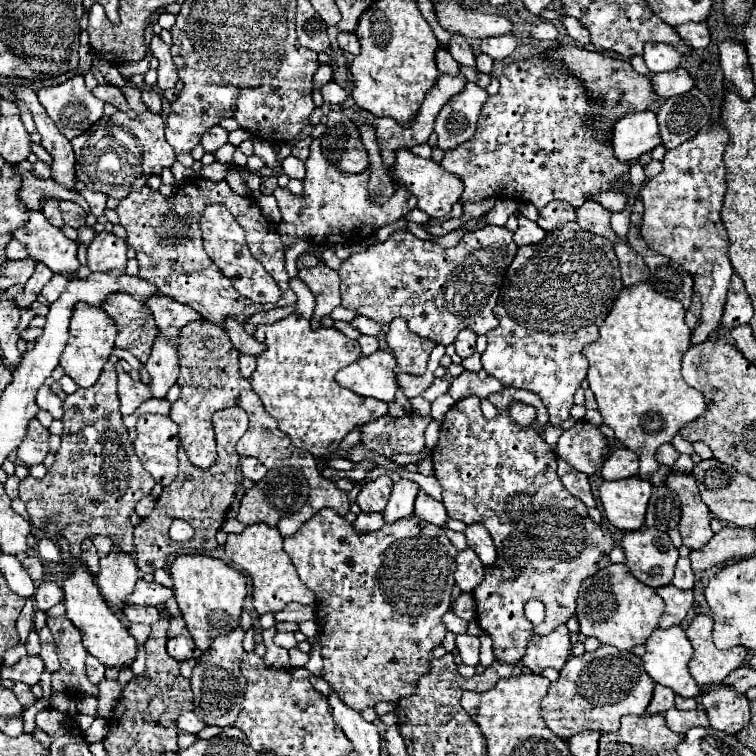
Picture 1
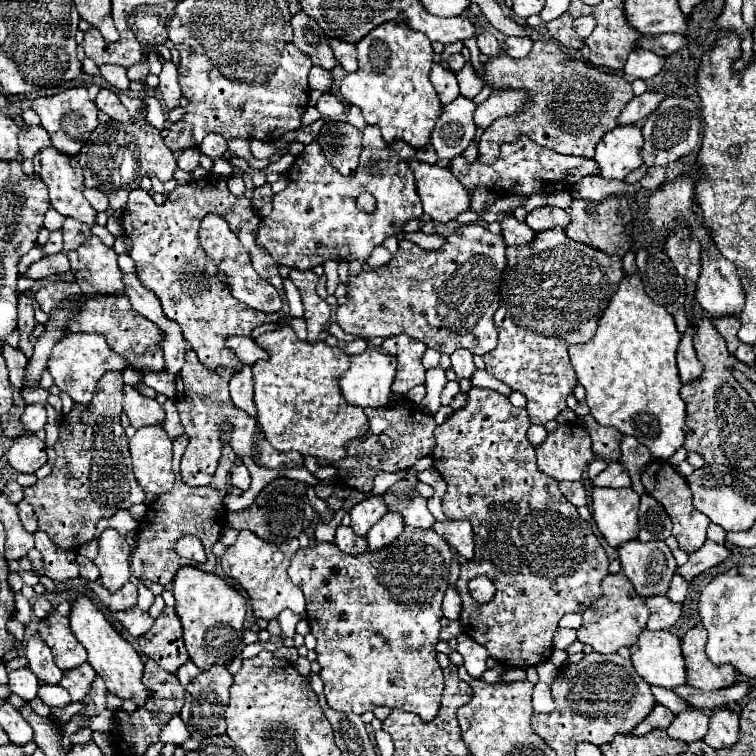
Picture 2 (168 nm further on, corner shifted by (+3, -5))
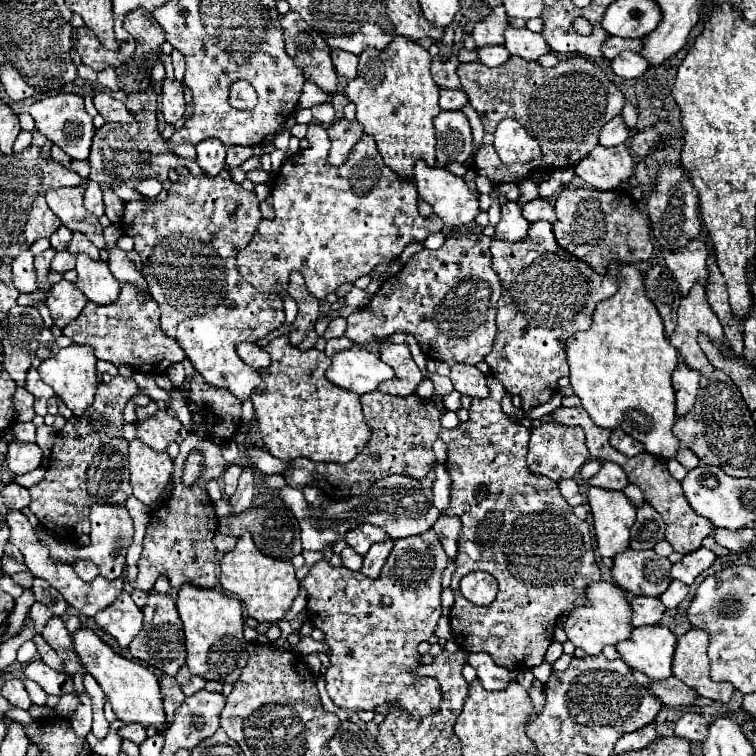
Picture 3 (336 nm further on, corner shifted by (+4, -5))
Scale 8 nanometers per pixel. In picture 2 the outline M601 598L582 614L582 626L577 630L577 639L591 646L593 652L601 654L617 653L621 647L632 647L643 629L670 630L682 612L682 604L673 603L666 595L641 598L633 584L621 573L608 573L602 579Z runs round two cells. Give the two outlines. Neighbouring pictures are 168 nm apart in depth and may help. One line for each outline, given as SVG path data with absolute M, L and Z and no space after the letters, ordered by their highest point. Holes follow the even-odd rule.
M608 573L602 579L600 588L601 598L588 607L582 614L582 626L577 630L577 639L591 646L593 652L601 654L617 653L621 647L632 647L645 629L650 611L645 606L644 598L637 595L633 584L621 573Z
M657 595L644 598L645 606L649 608L650 615L645 624L650 630L670 630L677 622L682 612L682 604L673 603L666 595Z

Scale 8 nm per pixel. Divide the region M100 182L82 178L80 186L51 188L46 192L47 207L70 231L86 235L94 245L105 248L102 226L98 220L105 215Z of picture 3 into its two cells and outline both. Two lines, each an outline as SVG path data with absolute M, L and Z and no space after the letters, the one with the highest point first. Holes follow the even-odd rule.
M82 178L80 186L51 188L46 192L45 199L47 207L60 219L62 226L86 235L100 250L105 248L105 239L99 217L88 212L83 204L83 195L88 183L89 178Z
M89 180L83 195L84 208L86 208L88 212L92 213L92 215L102 217L102 215L105 215L105 204L104 199L102 198L103 193L100 182Z

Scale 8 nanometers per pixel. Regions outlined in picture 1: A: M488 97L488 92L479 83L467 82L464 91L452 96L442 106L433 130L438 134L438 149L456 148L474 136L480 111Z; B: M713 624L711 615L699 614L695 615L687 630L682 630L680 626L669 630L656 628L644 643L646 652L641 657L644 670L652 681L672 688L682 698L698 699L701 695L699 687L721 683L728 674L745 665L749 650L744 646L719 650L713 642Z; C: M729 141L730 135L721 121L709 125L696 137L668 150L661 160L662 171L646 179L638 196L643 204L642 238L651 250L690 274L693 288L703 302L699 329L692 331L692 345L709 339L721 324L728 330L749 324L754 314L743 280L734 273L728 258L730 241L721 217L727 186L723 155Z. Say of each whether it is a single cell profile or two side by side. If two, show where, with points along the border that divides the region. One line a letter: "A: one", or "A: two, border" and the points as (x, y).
A: one
B: two, border (685, 630), (685, 634), (692, 647), (687, 668), (691, 677), (699, 686)
C: two, border (734, 273), (729, 281), (721, 323)

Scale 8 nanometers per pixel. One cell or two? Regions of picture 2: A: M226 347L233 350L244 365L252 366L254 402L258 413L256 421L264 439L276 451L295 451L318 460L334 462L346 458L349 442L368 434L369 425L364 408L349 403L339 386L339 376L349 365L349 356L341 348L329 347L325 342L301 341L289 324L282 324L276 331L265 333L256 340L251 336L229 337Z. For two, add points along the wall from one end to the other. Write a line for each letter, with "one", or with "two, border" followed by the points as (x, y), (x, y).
A: two, border (254, 342), (267, 353), (267, 357), (259, 359), (251, 365)

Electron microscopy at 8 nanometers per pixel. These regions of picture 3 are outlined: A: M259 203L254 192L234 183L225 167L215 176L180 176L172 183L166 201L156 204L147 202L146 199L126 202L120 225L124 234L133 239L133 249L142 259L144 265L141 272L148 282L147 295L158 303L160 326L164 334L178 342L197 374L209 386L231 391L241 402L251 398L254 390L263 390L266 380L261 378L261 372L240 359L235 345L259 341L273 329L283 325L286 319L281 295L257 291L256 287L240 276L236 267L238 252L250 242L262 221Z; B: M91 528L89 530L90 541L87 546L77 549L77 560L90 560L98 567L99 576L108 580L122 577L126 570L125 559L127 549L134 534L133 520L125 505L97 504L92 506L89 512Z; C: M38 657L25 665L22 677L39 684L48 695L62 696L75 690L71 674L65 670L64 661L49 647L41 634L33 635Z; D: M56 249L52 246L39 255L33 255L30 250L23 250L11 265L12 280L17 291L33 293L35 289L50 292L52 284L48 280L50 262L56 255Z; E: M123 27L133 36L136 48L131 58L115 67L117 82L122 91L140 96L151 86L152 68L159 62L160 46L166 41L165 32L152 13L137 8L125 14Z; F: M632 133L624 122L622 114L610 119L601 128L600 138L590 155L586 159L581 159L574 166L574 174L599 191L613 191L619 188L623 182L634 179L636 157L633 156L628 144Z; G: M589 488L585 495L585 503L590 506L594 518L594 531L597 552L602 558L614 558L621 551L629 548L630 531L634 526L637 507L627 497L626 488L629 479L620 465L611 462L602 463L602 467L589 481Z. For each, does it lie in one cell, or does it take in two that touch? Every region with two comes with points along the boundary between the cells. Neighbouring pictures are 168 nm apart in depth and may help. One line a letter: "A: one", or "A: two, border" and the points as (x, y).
A: one
B: one
C: two, border (38, 657), (52, 668), (67, 673)
D: two, border (35, 255), (33, 264), (36, 271), (37, 287)
E: one
F: two, border (627, 142), (624, 141), (618, 145), (611, 146), (597, 144)
G: two, border (589, 486), (607, 489), (625, 491)

